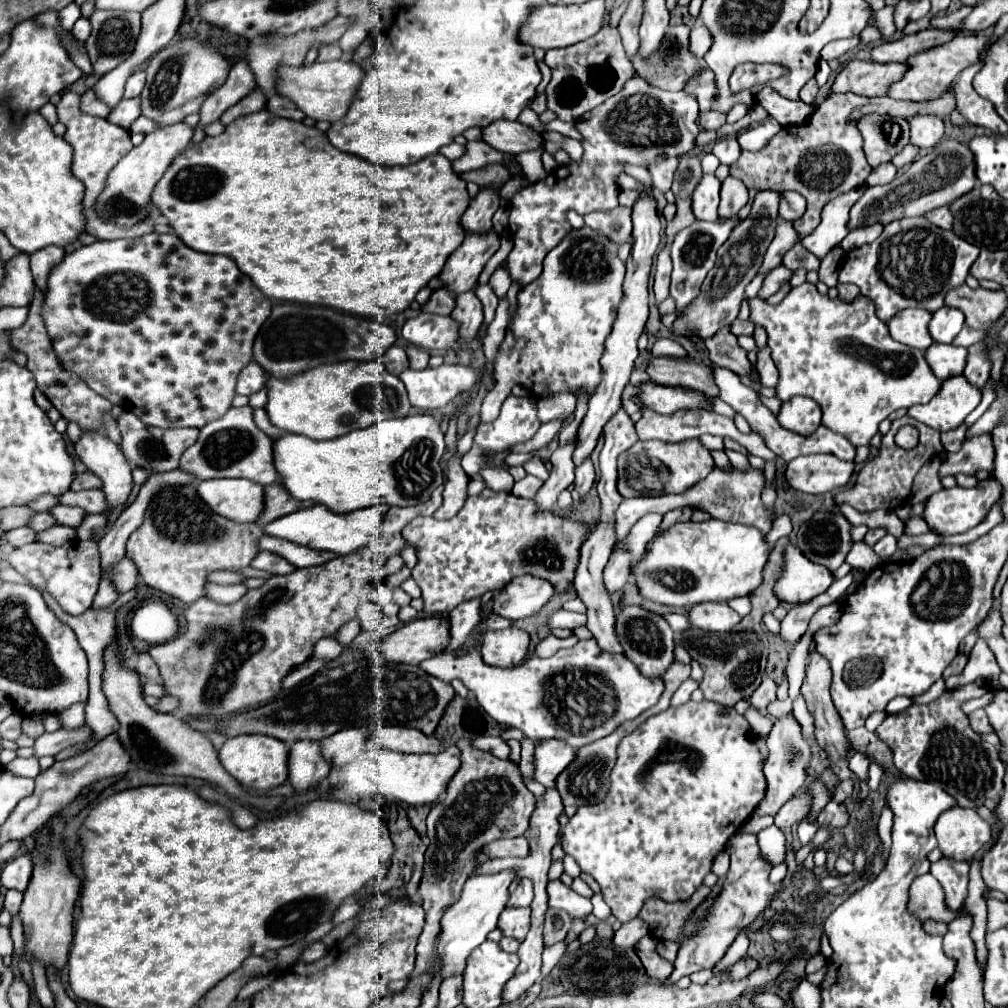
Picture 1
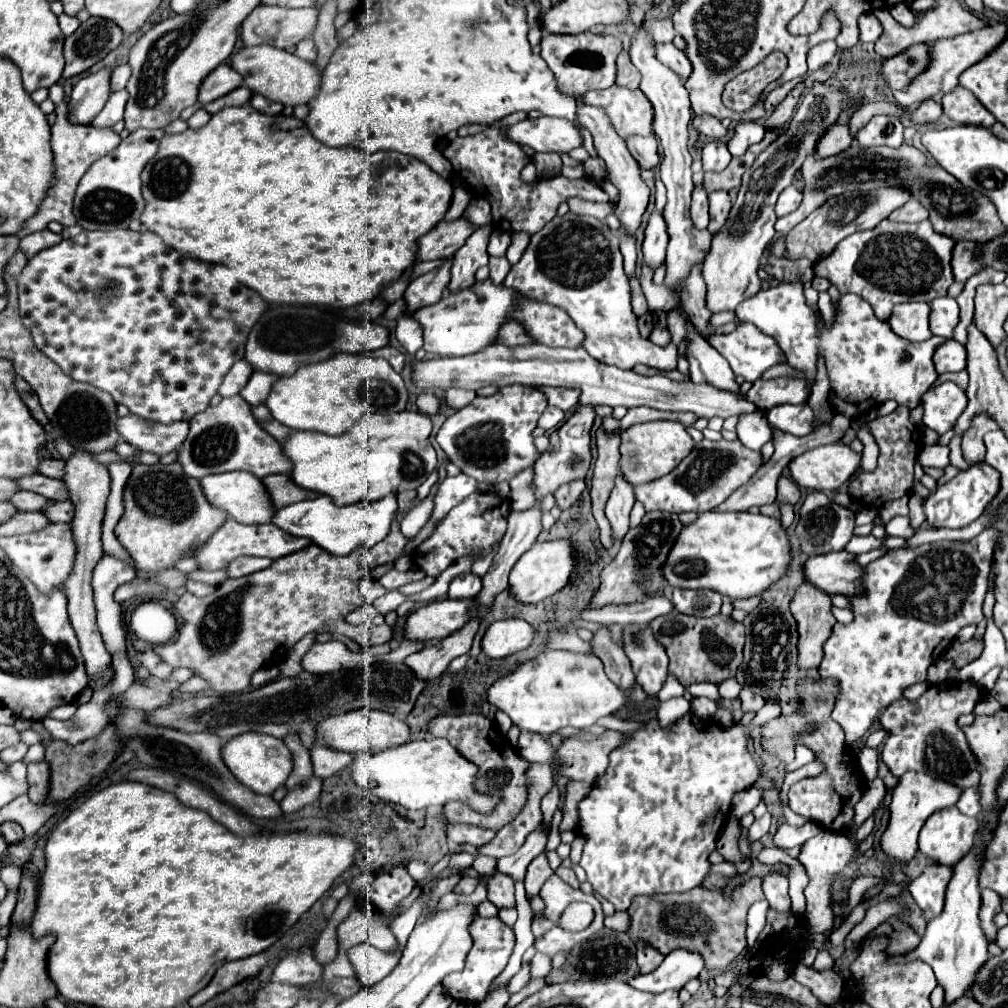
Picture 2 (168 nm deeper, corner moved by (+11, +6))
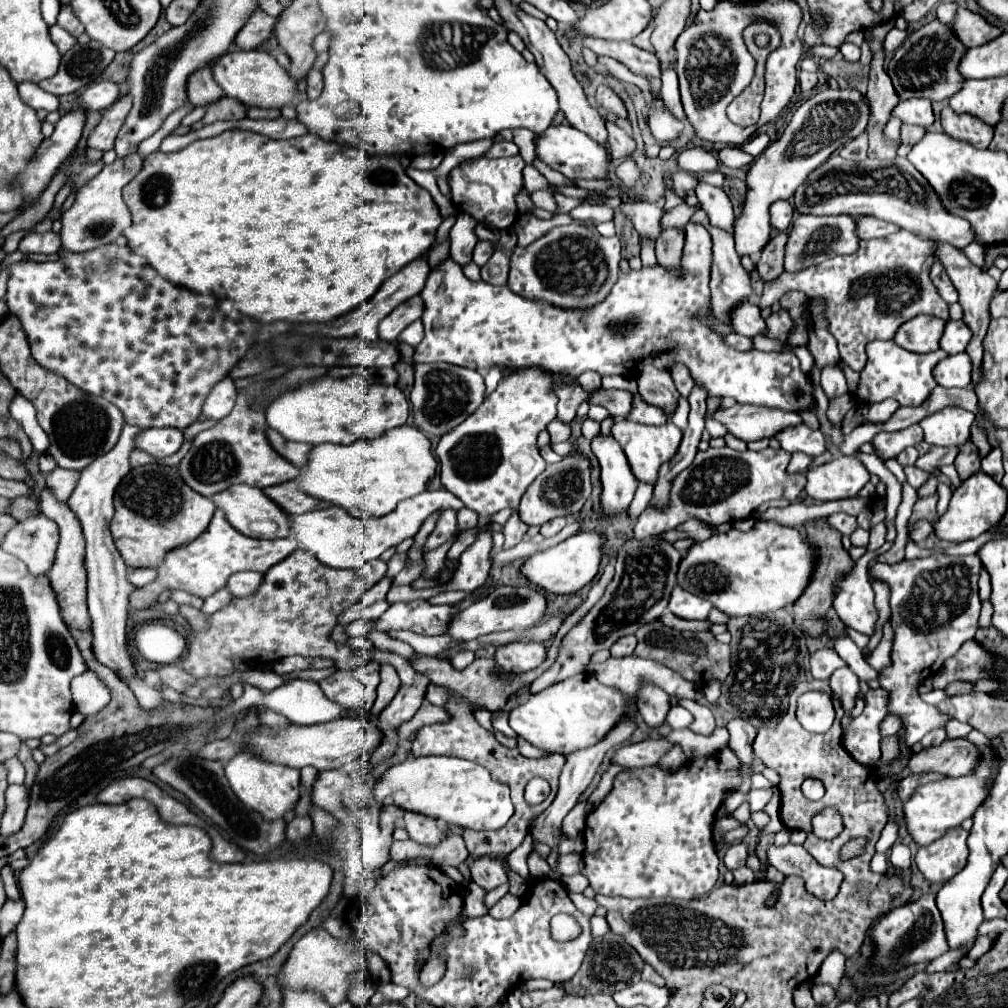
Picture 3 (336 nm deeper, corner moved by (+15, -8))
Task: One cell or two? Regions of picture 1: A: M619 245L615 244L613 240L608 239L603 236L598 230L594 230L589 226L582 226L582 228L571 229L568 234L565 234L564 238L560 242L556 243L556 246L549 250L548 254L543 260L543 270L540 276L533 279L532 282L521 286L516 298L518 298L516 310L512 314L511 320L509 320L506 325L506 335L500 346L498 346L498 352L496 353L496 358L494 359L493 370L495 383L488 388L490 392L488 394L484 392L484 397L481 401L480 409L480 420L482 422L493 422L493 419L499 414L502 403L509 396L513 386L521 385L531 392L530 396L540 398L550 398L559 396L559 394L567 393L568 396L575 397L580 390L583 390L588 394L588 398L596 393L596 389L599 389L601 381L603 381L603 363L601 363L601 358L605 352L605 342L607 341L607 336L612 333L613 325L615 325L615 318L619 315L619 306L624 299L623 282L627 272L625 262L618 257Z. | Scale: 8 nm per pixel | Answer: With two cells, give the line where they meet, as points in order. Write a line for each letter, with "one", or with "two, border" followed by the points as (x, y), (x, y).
A: one

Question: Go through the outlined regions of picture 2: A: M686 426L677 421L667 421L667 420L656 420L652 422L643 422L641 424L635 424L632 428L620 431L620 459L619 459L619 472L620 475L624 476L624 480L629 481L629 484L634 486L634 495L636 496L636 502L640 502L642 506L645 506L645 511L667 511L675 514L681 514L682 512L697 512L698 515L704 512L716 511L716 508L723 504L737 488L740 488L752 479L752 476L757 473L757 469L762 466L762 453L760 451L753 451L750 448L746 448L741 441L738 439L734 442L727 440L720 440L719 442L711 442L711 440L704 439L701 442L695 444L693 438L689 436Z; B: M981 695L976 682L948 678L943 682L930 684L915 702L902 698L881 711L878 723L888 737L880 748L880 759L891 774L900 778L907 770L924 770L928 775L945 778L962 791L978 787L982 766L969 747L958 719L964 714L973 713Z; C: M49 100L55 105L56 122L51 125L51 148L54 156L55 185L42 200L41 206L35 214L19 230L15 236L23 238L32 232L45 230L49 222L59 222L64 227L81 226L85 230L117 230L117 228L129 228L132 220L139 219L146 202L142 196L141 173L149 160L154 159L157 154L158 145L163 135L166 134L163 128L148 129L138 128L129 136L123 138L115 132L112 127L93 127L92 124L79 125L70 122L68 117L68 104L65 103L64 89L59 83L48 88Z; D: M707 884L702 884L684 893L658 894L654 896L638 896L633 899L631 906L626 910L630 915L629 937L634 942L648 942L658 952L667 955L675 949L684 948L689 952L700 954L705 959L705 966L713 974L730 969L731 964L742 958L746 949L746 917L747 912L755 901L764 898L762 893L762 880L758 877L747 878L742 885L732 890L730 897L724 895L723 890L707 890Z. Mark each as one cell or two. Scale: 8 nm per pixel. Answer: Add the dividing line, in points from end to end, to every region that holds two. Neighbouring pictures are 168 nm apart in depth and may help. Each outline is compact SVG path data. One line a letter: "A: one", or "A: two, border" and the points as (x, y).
A: two, border (695, 444), (671, 471), (634, 487)
B: one
C: two, border (121, 139), (115, 149), (97, 159), (78, 181), (72, 201), (72, 214), (77, 224)
D: one

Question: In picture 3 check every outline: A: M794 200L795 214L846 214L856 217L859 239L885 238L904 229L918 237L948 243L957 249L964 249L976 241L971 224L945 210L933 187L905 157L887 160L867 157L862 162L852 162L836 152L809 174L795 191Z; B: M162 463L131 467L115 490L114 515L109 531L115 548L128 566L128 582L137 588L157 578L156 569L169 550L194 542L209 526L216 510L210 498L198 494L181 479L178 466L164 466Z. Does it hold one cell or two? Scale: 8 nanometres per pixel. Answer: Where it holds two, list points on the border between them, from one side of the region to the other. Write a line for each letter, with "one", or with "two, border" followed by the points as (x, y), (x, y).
A: two, border (856, 217), (876, 216), (882, 220), (892, 222), (899, 228)
B: two, border (128, 567), (149, 566), (156, 568)

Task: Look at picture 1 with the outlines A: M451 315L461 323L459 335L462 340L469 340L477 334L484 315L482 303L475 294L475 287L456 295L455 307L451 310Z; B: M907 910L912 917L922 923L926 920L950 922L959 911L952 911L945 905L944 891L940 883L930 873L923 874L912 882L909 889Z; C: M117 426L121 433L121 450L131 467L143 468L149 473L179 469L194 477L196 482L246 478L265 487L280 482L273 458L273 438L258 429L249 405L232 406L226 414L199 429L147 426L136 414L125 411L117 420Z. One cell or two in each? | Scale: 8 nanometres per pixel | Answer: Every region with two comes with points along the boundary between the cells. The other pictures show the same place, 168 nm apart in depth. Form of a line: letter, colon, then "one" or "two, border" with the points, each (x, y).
A: one
B: one
C: two, border (199, 429), (195, 442), (180, 456), (179, 468)

